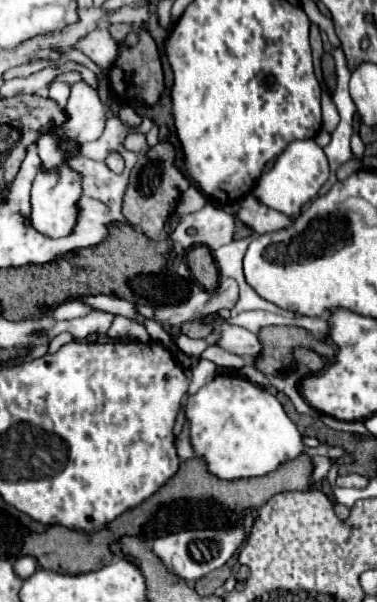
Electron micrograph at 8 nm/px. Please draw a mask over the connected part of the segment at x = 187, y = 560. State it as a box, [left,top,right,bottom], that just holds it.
[153,527,243,583]

